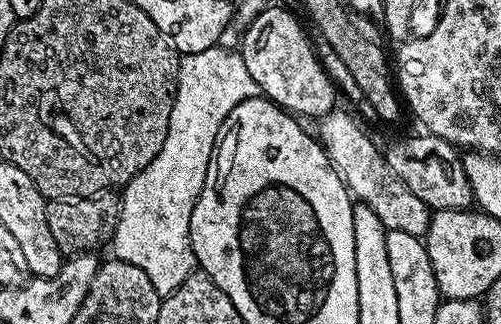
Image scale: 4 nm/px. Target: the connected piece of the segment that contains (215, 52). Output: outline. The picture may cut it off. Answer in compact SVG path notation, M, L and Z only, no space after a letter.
M218 45L203 49L203 53L181 55L177 99L171 109L167 141L163 141L163 149L159 149L155 161L151 161L147 169L129 180L120 192L119 225L111 240L112 254L143 269L143 273L147 273L147 278L151 280L151 285L155 285L162 297L175 293L175 289L179 289L179 285L183 285L183 281L187 281L187 277L198 266L191 245L191 213L209 176L223 121L227 113L235 109L235 105L245 99L258 98L258 95L255 80L251 78L251 73L247 73L247 65L243 65L243 57L236 50L228 51L225 45Z

